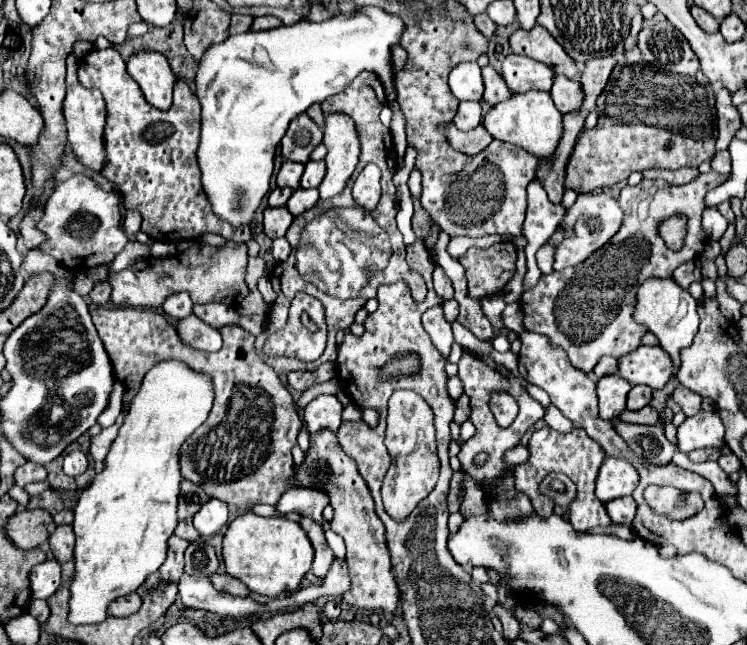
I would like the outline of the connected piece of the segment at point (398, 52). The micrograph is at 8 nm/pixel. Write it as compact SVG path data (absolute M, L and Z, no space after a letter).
M393 46L391 50L391 62L393 62L393 74L401 70L401 66L407 60L407 52L401 46Z

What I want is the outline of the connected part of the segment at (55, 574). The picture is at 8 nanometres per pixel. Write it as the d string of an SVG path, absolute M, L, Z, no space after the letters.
M47 559L33 567L30 573L32 599L48 599L53 596L61 584L61 566L55 559Z

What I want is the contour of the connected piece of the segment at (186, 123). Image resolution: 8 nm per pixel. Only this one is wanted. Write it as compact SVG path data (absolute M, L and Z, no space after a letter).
M115 48L107 50L91 50L79 60L79 82L87 88L99 88L105 102L107 102L107 126L105 126L105 168L101 176L109 182L115 182L123 196L123 206L127 210L137 210L143 216L141 230L161 242L179 242L179 240L193 240L201 234L215 232L225 236L227 240L247 242L251 240L251 228L231 228L229 224L215 218L211 212L211 204L207 202L203 188L201 188L201 172L195 160L195 150L199 144L199 122L201 122L201 106L197 96L189 90L189 86L181 80L175 84L173 92L173 106L167 112L153 108L145 98L135 80L127 74L127 66L121 54Z

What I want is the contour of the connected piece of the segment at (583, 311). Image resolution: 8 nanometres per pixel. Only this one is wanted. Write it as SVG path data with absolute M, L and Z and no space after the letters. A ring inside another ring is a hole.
M709 172L699 174L697 180L683 186L671 186L663 180L645 180L637 186L625 186L617 200L625 212L625 220L613 240L593 252L593 256L583 262L583 268L571 276L551 272L541 276L539 284L523 294L521 310L525 330L545 334L555 346L561 346L571 364L585 374L589 374L603 356L621 358L633 352L639 346L641 336L647 332L645 326L631 318L635 292L639 288L637 284L643 284L643 280L651 276L671 276L679 264L693 260L703 250L703 196L725 180L727 178ZM675 214L683 214L687 218L687 238L679 252L671 250L659 236L659 224Z

